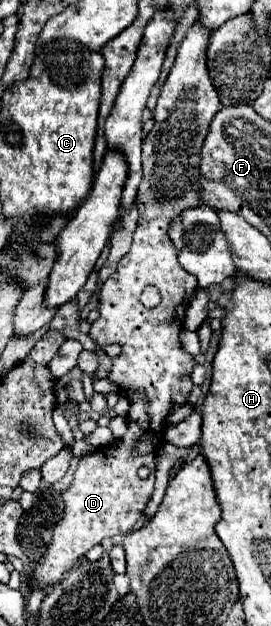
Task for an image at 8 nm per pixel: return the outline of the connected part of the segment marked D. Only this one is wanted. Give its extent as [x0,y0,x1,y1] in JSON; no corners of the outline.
[33,22,221,590]

